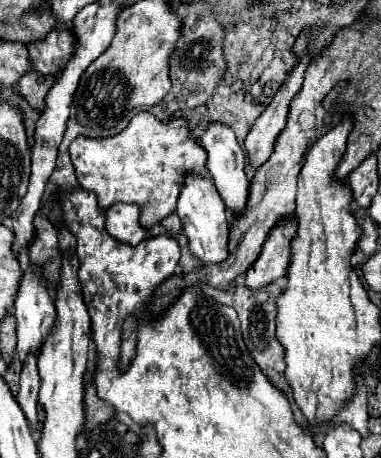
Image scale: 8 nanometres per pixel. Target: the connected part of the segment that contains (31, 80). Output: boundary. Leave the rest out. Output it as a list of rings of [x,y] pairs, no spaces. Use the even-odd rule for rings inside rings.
[[[31,71],[31,73],[27,73],[27,75],[21,77],[21,81],[19,81],[19,93],[21,93],[35,109],[41,111],[43,105],[45,105],[45,97],[47,97],[49,89],[53,87],[55,79],[57,79],[57,77],[43,77],[41,73]]]

